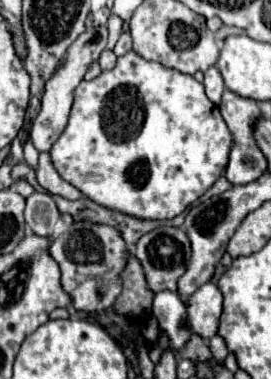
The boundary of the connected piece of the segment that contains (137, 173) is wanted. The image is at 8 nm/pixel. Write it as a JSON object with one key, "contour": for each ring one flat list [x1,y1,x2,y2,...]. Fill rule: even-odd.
{"contour":[[130,52,124,54,122,58,118,58,116,68,110,72,102,72,98,78,94,78,92,82,82,82,74,94,74,106,70,112,70,120,68,126,64,128,62,136,56,140,56,144,50,150,54,168,58,170,58,174,70,182,72,186,76,186,86,198,98,202,104,208,128,214,132,218,140,218,140,220,172,220,174,216,182,214,192,202,196,202,222,174,224,166,226,166,226,158,230,152,230,130,226,128,226,124,222,122,220,110,216,104,212,104,206,94,204,94,204,86,200,82,194,80,194,76,188,74,180,74,176,70,166,70,162,68,158,62,148,62,144,58,140,58,138,54]]}

